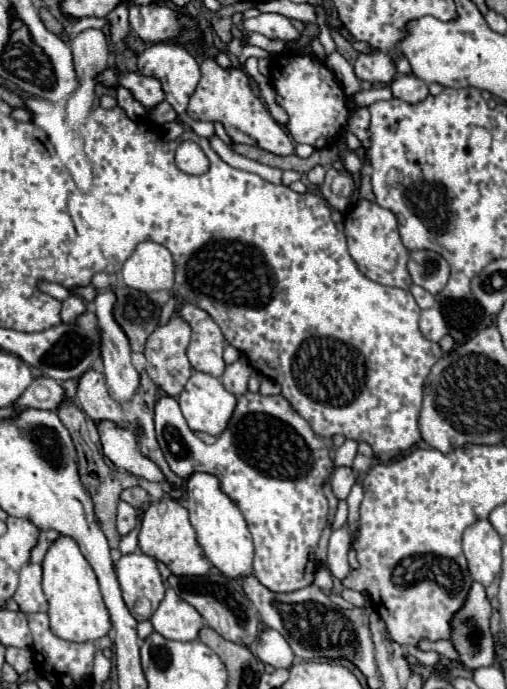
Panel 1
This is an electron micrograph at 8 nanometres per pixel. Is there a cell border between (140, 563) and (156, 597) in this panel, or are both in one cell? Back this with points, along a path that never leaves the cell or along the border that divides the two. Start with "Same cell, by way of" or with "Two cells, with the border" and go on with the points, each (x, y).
Same cell, by way of (147, 564), (156, 583)

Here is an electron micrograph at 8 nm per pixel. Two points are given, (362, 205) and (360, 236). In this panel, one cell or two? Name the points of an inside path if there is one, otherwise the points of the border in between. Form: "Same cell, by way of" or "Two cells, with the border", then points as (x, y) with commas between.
Same cell, by way of (362, 234)

